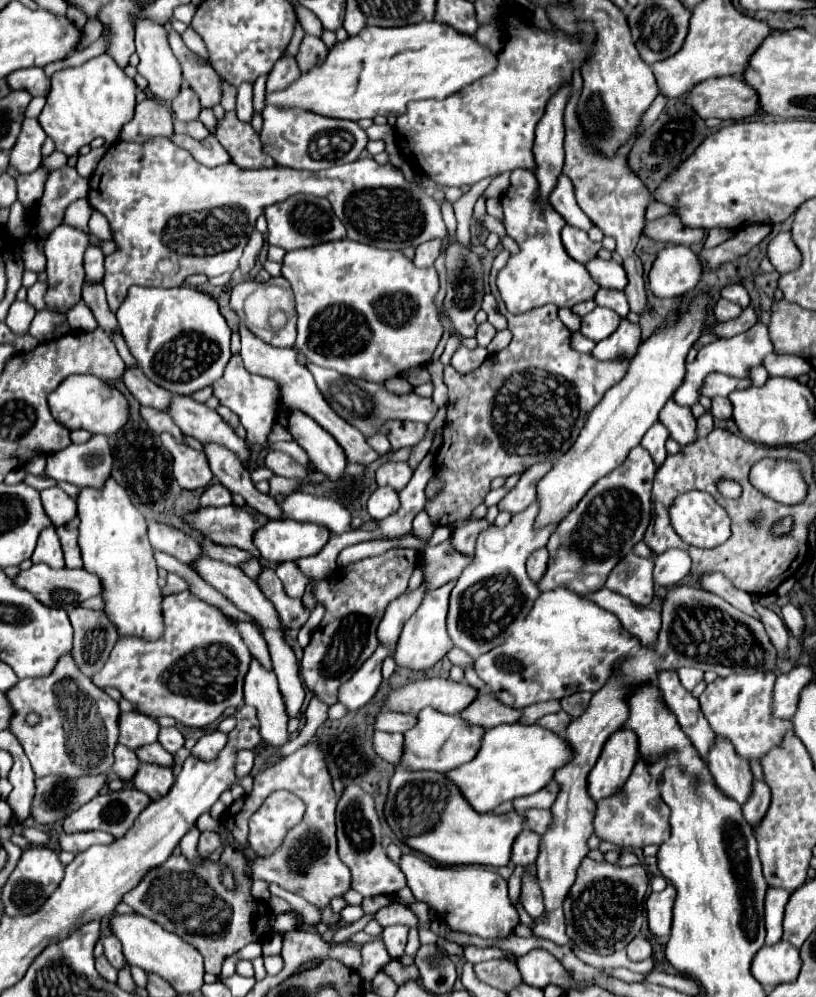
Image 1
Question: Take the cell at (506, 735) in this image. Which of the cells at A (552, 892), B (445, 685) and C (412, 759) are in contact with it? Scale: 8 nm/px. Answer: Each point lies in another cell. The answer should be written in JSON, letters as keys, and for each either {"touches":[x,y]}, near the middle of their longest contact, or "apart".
{"A":{"touches":[569,759]},"B":"apart","C":{"touches":[473,757]}}

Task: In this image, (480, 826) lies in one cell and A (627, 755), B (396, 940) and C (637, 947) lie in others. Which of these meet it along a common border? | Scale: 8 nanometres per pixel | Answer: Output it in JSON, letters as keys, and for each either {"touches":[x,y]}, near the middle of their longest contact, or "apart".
{"A":"apart","B":"apart","C":"apart"}

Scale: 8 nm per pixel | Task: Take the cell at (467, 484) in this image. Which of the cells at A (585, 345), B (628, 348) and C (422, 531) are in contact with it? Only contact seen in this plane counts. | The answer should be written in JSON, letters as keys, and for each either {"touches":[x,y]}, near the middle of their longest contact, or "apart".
{"A":{"touches":[575,349]},"B":{"touches":[608,359]},"C":{"touches":[429,517]}}

